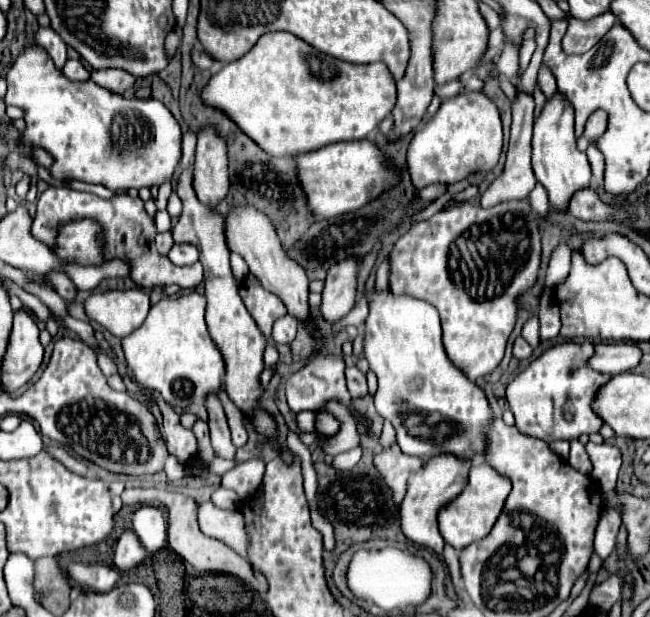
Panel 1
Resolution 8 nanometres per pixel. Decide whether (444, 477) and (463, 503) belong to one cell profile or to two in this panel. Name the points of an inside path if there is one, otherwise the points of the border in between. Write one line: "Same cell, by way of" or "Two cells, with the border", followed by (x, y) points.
Two cells, with the border (445, 544), (438, 528), (437, 515), (444, 504), (450, 503), (450, 500), (458, 496), (466, 487), (472, 462)

